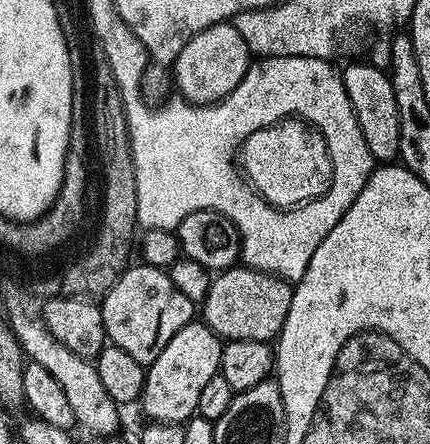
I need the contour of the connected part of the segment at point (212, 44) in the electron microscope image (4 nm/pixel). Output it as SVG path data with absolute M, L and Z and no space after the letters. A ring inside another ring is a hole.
M231 22L216 23L213 27L202 29L178 53L174 59L170 75L174 80L174 87L180 91L187 102L190 103L216 103L225 99L228 94L246 77L249 67L254 62L254 56L248 50L246 42Z

